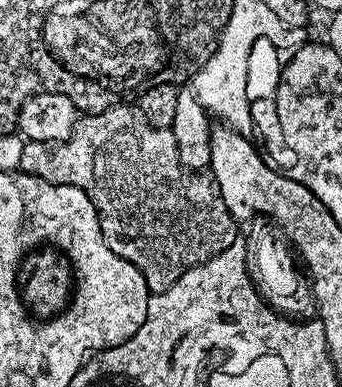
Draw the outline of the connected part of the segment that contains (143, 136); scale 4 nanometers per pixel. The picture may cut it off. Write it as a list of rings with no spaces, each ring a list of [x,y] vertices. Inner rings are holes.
[[[134,104],[110,106],[107,110],[102,108],[79,117],[72,136],[63,142],[23,141],[18,170],[57,186],[75,186],[83,190],[96,208],[100,232],[108,248],[135,266],[152,292],[172,288],[184,272],[216,257],[228,248],[228,244],[240,238],[239,223],[228,212],[214,175],[184,169],[180,164],[180,152],[176,152],[174,133],[148,124]]]

